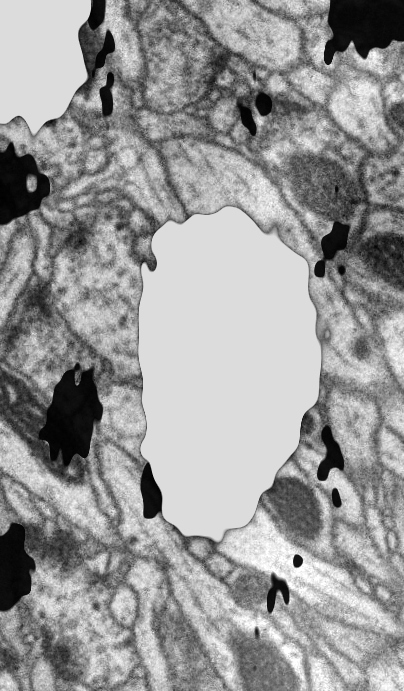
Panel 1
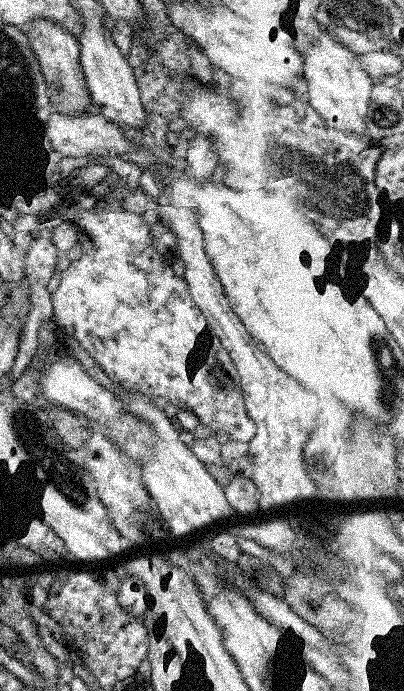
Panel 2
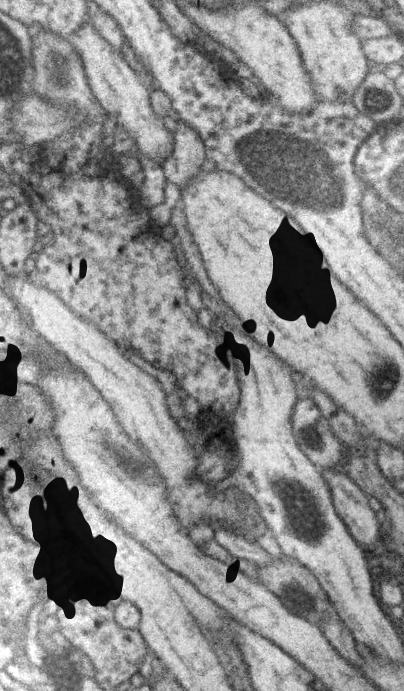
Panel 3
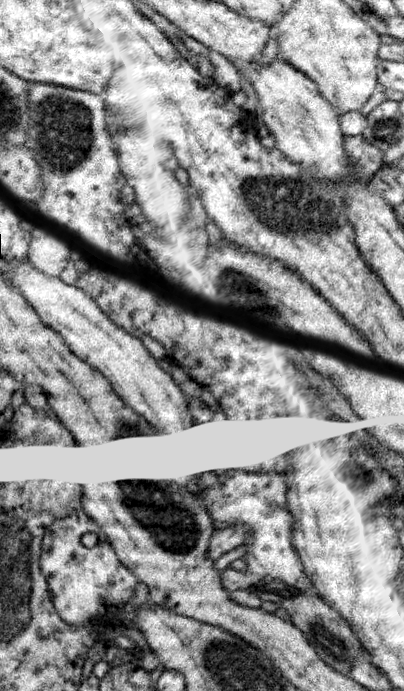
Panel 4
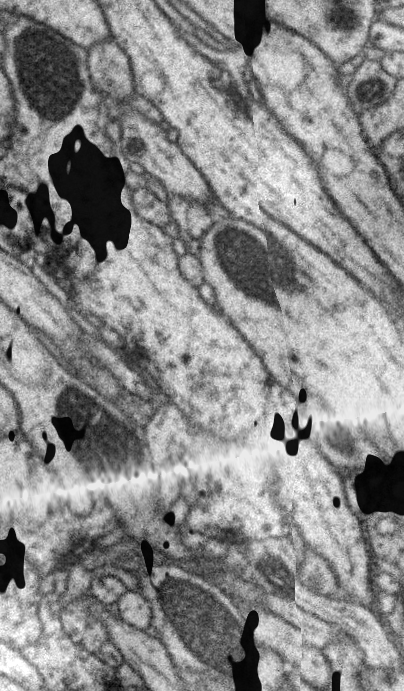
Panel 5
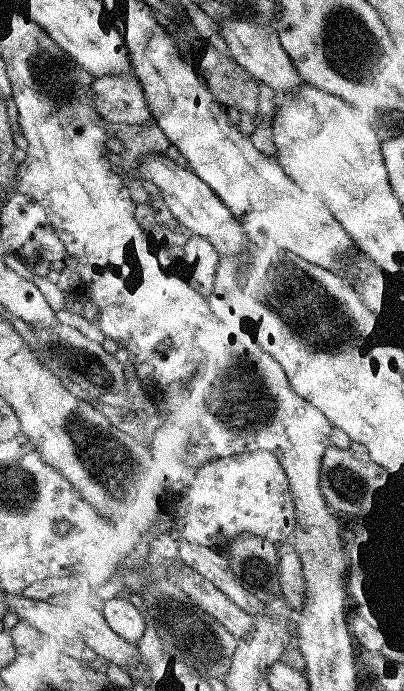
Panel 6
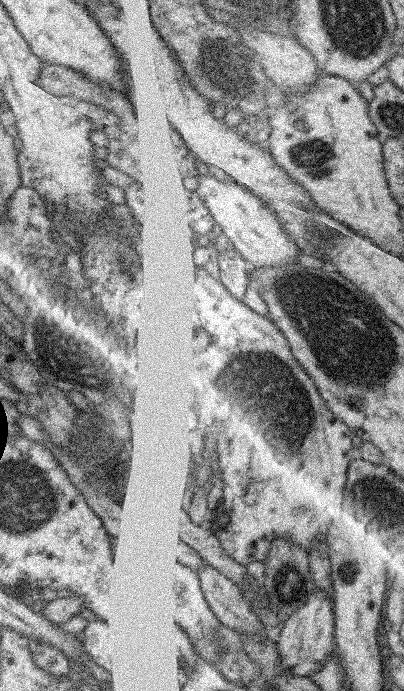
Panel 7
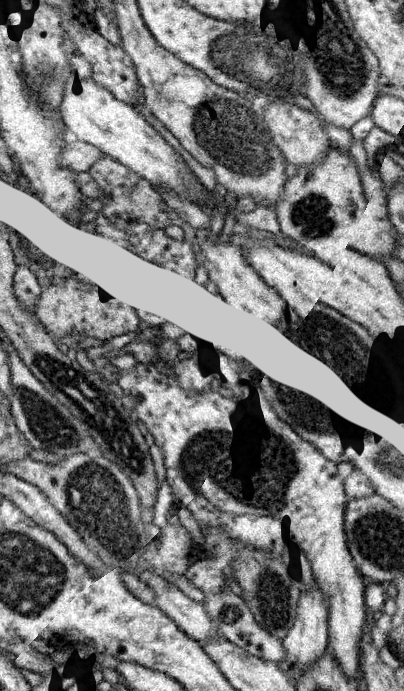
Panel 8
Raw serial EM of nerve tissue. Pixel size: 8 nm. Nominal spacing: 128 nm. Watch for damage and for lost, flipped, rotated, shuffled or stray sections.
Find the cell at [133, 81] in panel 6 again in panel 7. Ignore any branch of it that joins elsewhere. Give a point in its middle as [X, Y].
[56, 80]

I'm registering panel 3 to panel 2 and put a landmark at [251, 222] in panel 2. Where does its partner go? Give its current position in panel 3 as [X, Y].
[226, 197]

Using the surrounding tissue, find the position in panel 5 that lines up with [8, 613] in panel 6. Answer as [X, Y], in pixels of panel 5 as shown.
[29, 593]

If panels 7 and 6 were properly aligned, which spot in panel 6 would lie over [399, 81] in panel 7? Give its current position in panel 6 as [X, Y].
[400, 86]

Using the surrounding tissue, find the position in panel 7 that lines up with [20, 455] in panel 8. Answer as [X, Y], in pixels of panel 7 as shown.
[27, 387]

